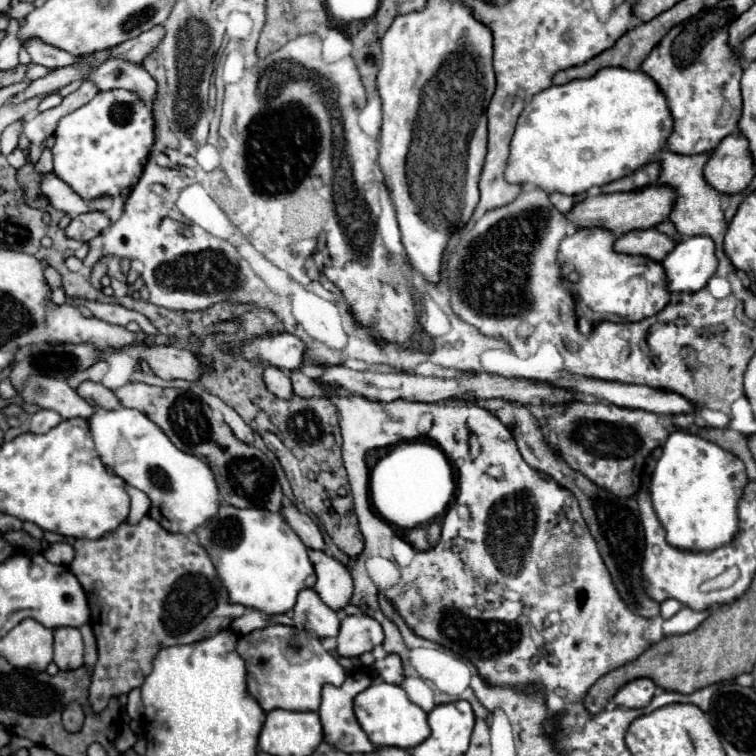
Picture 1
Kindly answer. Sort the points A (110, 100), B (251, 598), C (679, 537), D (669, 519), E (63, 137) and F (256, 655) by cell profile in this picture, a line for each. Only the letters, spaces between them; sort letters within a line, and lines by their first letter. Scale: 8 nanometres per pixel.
A E
B
C D
F

